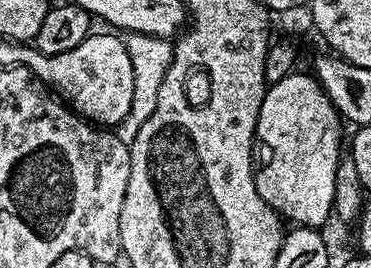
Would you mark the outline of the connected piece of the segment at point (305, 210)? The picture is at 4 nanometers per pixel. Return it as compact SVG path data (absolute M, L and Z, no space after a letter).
M295 70L291 72L289 76L280 78L280 82L276 82L267 87L266 93L264 94L264 102L260 106L256 130L254 131L258 143L256 156L260 161L254 170L254 181L256 182L256 190L260 194L260 198L264 198L264 202L268 202L268 206L272 206L272 210L277 212L278 215L282 217L283 221L293 222L295 225L304 228L321 229L323 227L322 223L324 223L329 216L332 216L334 212L334 195L336 194L336 170L338 169L338 163L344 159L344 136L342 140L342 128L344 129L342 117L339 115L337 109L334 108L326 91L324 91L321 84L314 79L313 75L306 73L305 76L301 70Z

